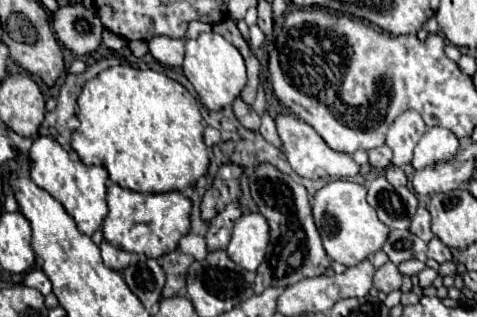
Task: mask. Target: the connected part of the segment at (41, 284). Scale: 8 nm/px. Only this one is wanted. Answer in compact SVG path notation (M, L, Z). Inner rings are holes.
M32 269L32 271L24 277L24 285L38 289L42 295L52 293L52 283L50 283L50 279L44 275L42 269Z

